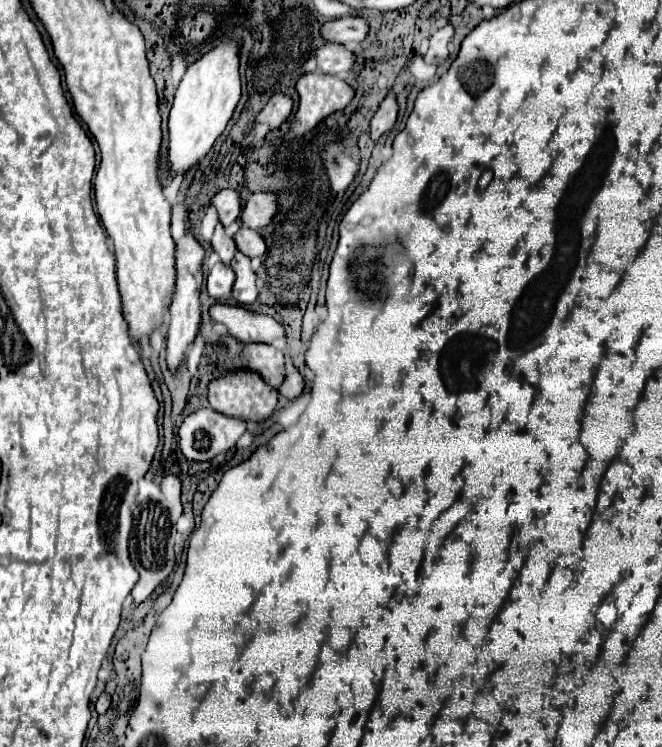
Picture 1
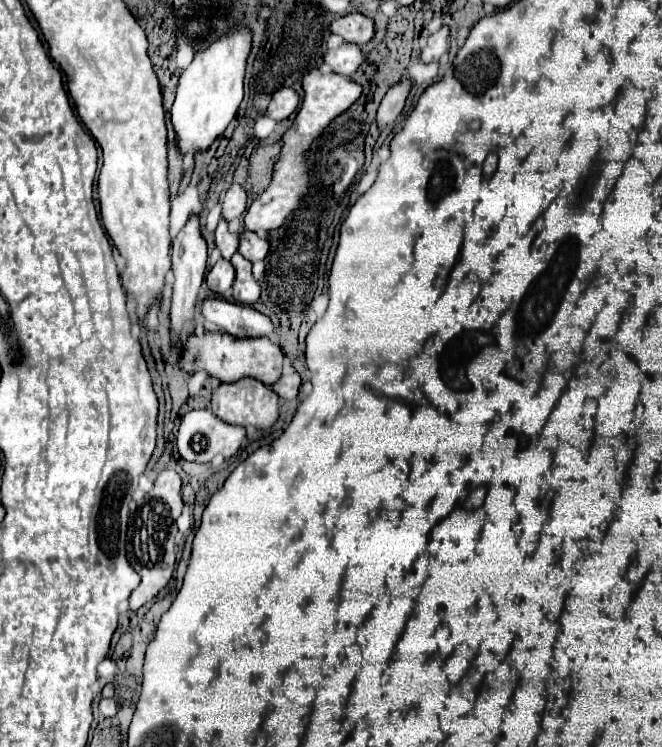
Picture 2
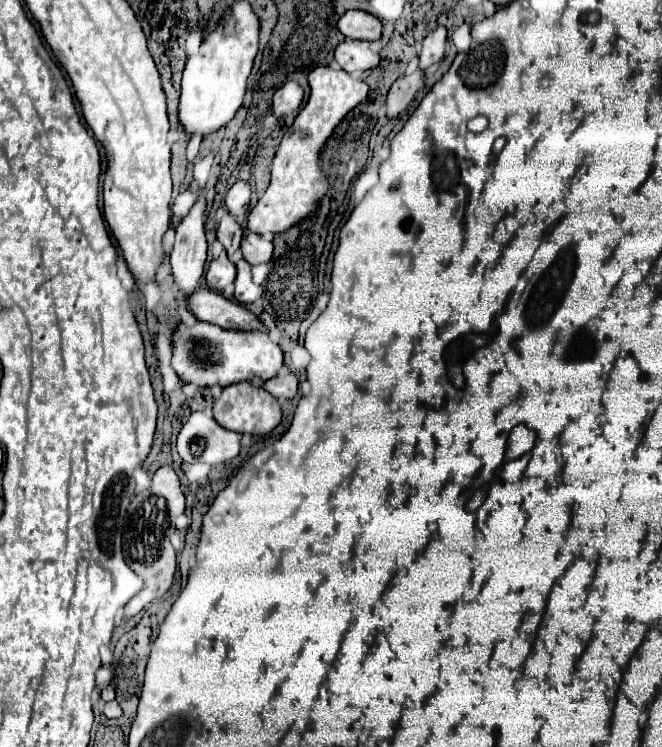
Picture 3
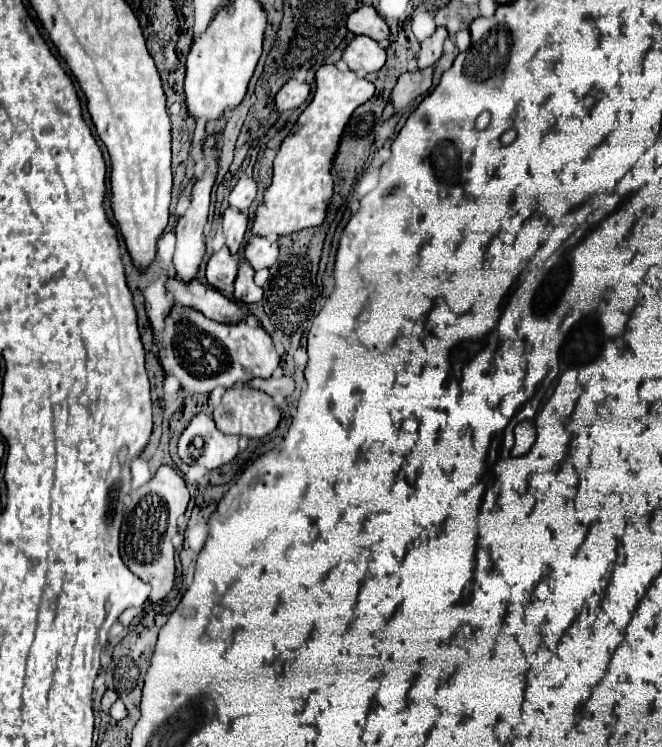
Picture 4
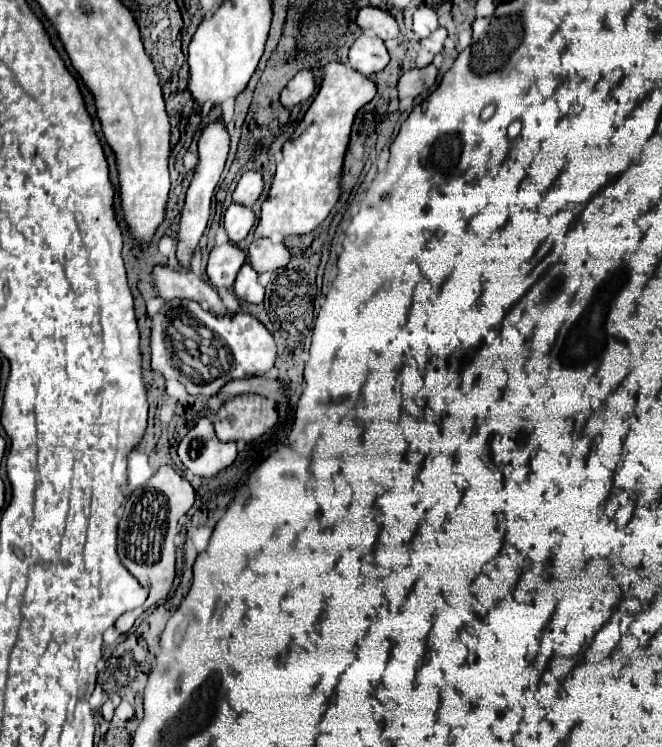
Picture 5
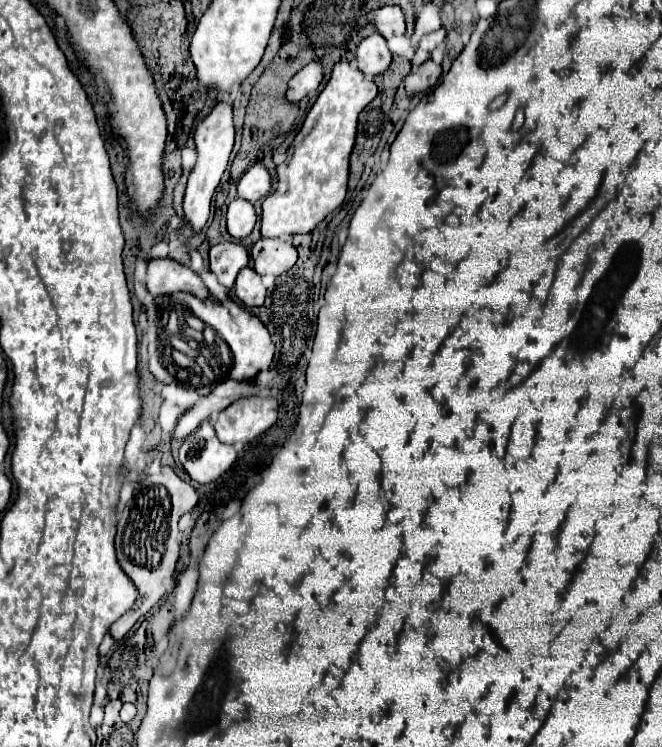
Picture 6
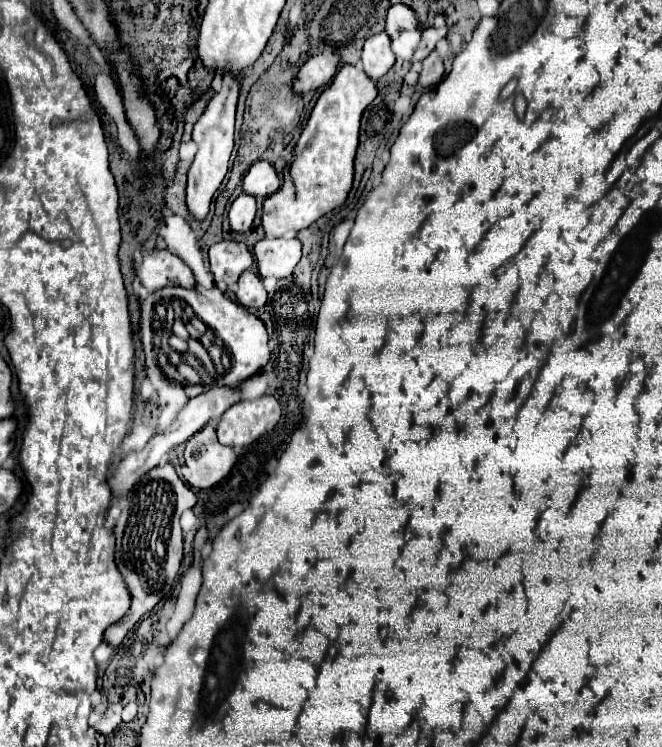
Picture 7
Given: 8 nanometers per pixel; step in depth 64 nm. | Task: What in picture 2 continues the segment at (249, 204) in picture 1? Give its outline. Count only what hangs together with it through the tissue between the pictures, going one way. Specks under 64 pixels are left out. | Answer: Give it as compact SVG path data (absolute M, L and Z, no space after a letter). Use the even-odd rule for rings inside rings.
M312 70L302 80L304 86L304 102L296 114L292 128L282 136L282 152L274 166L273 179L266 192L262 192L250 204L244 224L252 232L270 232L280 228L292 212L296 212L302 200L308 196L310 190L310 166L306 164L312 142L328 128L328 124L342 112L346 112L360 96L362 86L348 76L340 76L336 72L320 72ZM330 120L330 122L328 122Z

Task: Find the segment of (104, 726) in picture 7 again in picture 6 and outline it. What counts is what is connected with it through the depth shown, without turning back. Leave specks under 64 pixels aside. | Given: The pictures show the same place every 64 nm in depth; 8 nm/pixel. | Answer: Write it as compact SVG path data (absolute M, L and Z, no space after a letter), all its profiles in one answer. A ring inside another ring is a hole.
M112 700L112 702L108 702L108 706L104 708L104 724L108 724L108 726L114 726L114 722L118 720L118 712L120 712L120 706L122 706L122 702L120 700Z

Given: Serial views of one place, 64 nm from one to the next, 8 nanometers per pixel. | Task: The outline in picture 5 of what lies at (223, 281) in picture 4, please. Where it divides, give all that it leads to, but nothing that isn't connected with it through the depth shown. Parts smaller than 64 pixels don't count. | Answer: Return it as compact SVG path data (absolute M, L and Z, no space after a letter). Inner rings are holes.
M226 242L222 246L212 248L210 260L208 260L208 278L214 282L214 286L226 286L232 288L238 270L246 262L246 254L232 242Z

